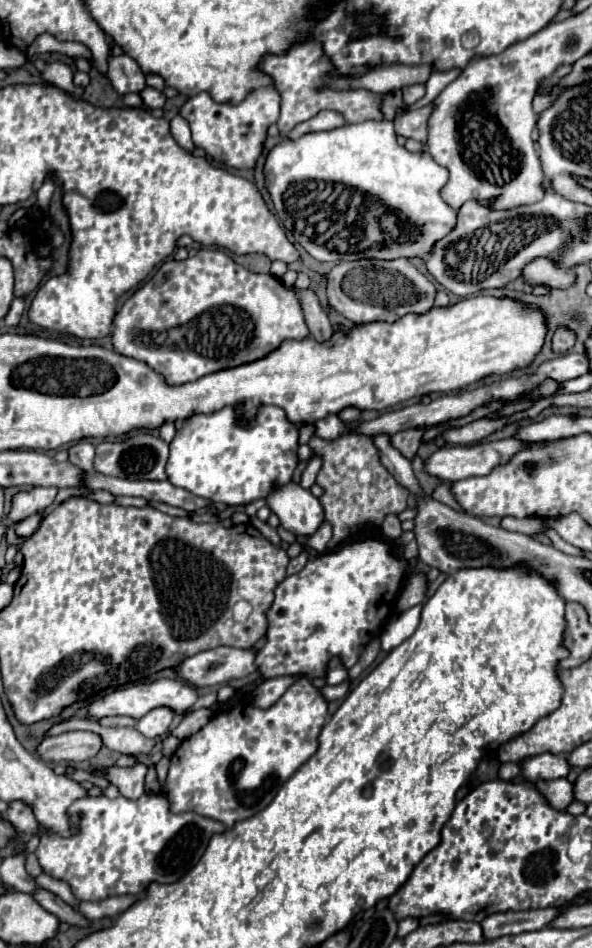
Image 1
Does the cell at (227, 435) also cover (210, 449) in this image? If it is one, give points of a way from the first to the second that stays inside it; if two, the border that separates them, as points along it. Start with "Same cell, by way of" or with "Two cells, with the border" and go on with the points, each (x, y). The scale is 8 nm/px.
Same cell, by way of (218, 443)

